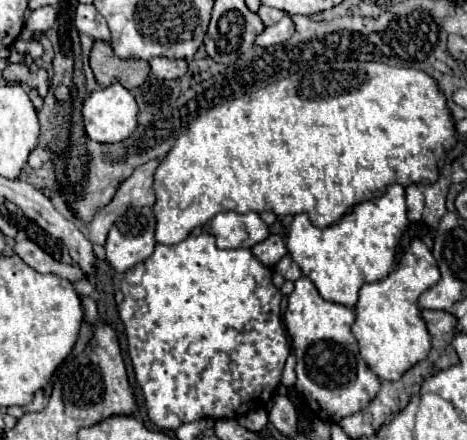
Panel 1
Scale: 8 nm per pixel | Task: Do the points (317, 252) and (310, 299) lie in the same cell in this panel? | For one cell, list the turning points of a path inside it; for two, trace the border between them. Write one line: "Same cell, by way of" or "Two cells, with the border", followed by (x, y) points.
Two cells, with the border (303, 277), (309, 278), (314, 283), (314, 286), (316, 286), (324, 300), (353, 307)

